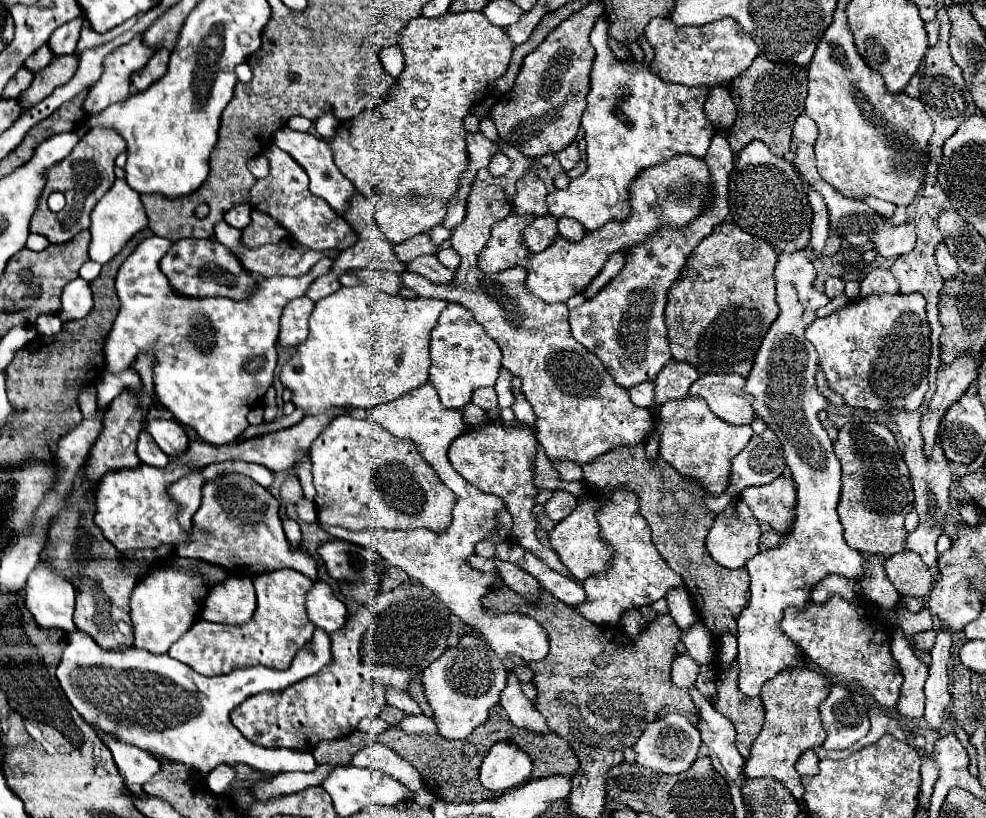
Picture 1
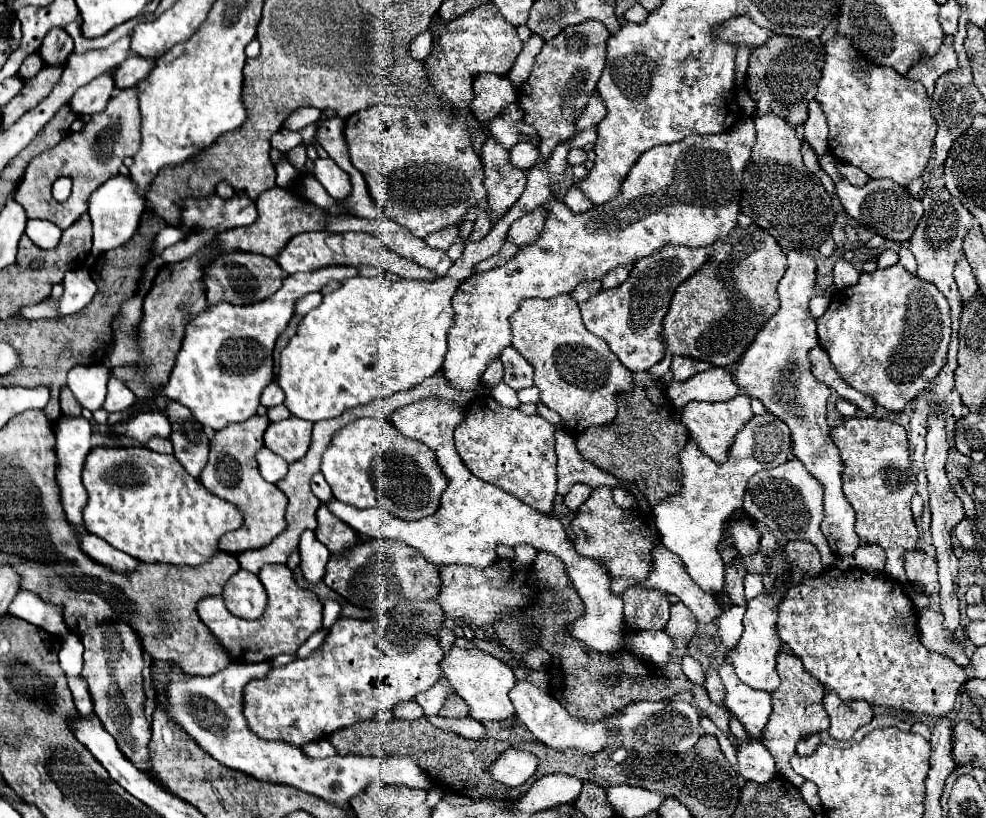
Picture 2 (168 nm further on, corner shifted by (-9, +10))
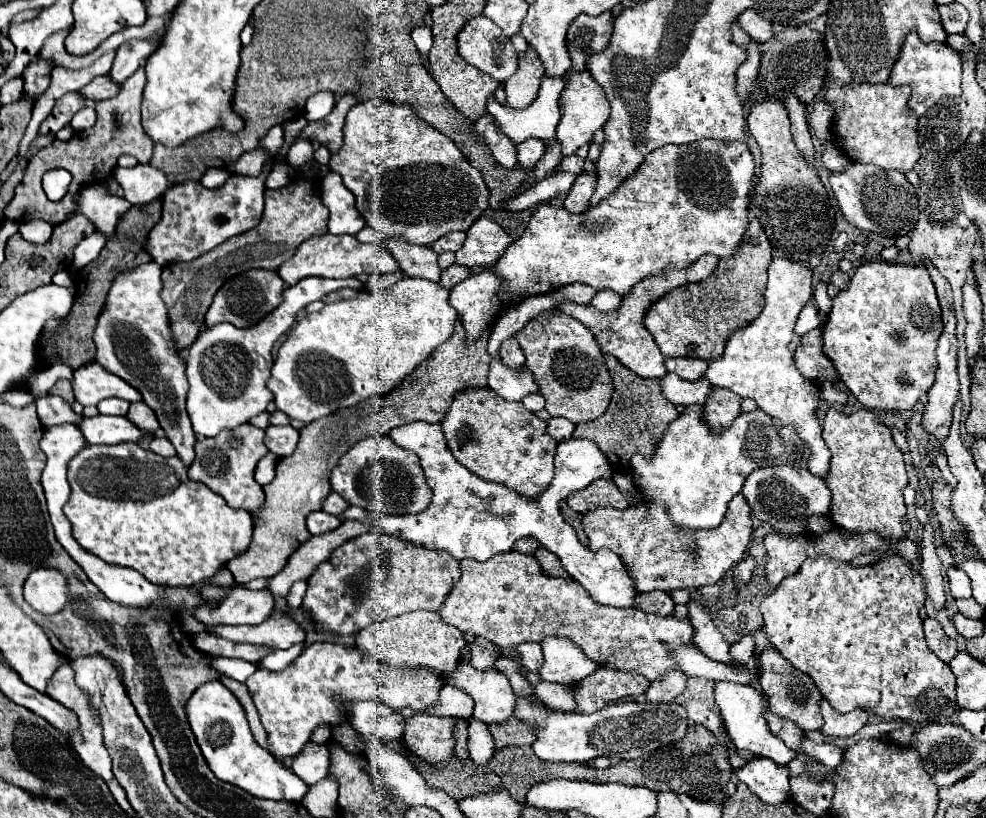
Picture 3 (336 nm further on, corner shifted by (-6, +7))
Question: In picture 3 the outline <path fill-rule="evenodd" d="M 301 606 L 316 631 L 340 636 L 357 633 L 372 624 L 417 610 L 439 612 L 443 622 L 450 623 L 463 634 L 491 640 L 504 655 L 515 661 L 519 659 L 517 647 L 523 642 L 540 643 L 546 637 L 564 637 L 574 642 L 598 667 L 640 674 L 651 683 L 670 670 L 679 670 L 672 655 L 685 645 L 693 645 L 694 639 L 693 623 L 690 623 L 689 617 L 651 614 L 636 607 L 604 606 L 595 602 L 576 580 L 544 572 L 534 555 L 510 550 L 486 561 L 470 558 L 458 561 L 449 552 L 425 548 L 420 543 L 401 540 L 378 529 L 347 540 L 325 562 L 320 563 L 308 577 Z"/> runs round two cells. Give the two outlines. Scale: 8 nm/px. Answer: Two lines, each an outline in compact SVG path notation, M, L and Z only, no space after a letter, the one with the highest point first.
M373 529L338 546L325 562L315 568L314 573L308 577L301 606L304 614L307 614L313 622L316 631L327 635L347 636L362 631L372 624L391 620L409 612L417 610L439 612L460 578L459 561L449 552L425 548L420 543L401 540L397 536Z
M516 550L496 554L486 561L465 558L459 561L461 578L453 586L439 610L443 622L461 630L491 640L504 655L518 660L518 645L523 642L543 642L546 637L564 637L574 642L587 658L603 669L622 670L623 673L640 674L647 682L655 682L670 670L679 670L672 657L677 649L693 645L694 628L689 617L657 615L636 607L616 608L595 602L576 580L554 577L544 572L536 557Z

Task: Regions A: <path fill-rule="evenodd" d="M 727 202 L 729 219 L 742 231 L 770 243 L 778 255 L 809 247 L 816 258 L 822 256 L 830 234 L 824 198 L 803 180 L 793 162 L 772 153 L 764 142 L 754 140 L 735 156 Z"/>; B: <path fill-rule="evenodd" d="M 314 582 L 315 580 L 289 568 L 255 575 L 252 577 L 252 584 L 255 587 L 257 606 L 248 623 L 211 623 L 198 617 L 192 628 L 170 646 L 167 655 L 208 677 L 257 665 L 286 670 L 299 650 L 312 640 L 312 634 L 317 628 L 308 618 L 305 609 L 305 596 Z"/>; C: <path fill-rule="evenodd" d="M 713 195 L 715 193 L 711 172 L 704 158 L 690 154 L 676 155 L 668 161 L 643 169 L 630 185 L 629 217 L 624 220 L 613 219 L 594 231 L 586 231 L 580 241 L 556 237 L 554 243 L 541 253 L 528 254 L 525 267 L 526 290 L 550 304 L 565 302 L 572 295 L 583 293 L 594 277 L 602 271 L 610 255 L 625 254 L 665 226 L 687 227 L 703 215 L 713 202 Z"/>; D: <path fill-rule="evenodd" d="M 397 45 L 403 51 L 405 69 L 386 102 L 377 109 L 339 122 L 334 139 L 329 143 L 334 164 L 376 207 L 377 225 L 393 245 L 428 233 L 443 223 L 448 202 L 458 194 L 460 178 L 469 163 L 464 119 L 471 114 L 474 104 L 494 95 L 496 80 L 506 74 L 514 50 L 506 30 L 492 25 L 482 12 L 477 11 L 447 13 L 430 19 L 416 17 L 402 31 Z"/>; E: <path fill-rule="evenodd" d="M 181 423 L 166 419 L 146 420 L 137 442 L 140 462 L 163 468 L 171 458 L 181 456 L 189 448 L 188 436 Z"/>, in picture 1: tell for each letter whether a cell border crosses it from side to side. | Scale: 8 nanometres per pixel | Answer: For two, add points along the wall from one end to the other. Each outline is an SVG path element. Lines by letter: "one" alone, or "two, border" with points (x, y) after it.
A: two, border (809, 186), (807, 195), (812, 209), (812, 220), (808, 246)
B: one
C: one
D: one
E: two, border (143, 430), (163, 452), (171, 457)

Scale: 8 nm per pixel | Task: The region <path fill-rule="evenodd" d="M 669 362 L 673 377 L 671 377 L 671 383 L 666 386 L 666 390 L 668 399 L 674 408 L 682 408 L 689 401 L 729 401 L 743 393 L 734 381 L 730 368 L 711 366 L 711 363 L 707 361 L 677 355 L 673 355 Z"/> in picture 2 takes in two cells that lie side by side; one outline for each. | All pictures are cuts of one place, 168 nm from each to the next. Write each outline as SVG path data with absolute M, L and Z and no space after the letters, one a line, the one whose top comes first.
M673 355L673 358L669 362L671 373L673 373L671 383L685 382L691 379L691 377L697 376L698 373L712 367L711 363L707 361L700 361L687 356L678 357L677 355Z
M716 366L685 382L670 383L666 390L674 408L682 408L689 401L729 401L743 393L734 381L731 369Z

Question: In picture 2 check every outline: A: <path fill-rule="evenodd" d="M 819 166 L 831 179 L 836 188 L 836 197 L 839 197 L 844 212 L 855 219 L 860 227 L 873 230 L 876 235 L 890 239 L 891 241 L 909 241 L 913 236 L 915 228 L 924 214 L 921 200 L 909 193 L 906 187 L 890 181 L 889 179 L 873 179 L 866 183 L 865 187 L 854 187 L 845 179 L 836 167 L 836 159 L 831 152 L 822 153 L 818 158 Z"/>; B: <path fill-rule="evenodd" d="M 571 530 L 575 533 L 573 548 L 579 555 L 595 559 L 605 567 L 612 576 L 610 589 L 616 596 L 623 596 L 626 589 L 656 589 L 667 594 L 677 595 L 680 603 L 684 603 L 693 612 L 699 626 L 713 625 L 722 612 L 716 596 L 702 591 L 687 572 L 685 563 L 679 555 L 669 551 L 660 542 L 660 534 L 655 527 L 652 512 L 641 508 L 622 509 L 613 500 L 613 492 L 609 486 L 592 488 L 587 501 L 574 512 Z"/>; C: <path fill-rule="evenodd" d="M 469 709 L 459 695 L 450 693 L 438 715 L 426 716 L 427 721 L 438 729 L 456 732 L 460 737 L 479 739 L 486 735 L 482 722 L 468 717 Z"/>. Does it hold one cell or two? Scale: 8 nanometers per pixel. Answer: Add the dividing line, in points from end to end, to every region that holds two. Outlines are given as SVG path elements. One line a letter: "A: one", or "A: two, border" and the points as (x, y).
A: one
B: two, border (660, 542), (649, 552), (650, 568), (641, 581), (626, 576), (612, 577)
C: two, border (438, 715), (445, 717), (467, 717)

